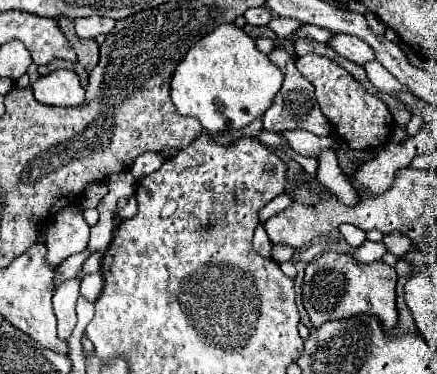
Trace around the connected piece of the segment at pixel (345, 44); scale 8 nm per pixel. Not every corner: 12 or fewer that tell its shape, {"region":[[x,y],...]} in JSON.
{"region":[[334,34],[328,42],[340,56],[366,64],[374,50],[350,34]]}

